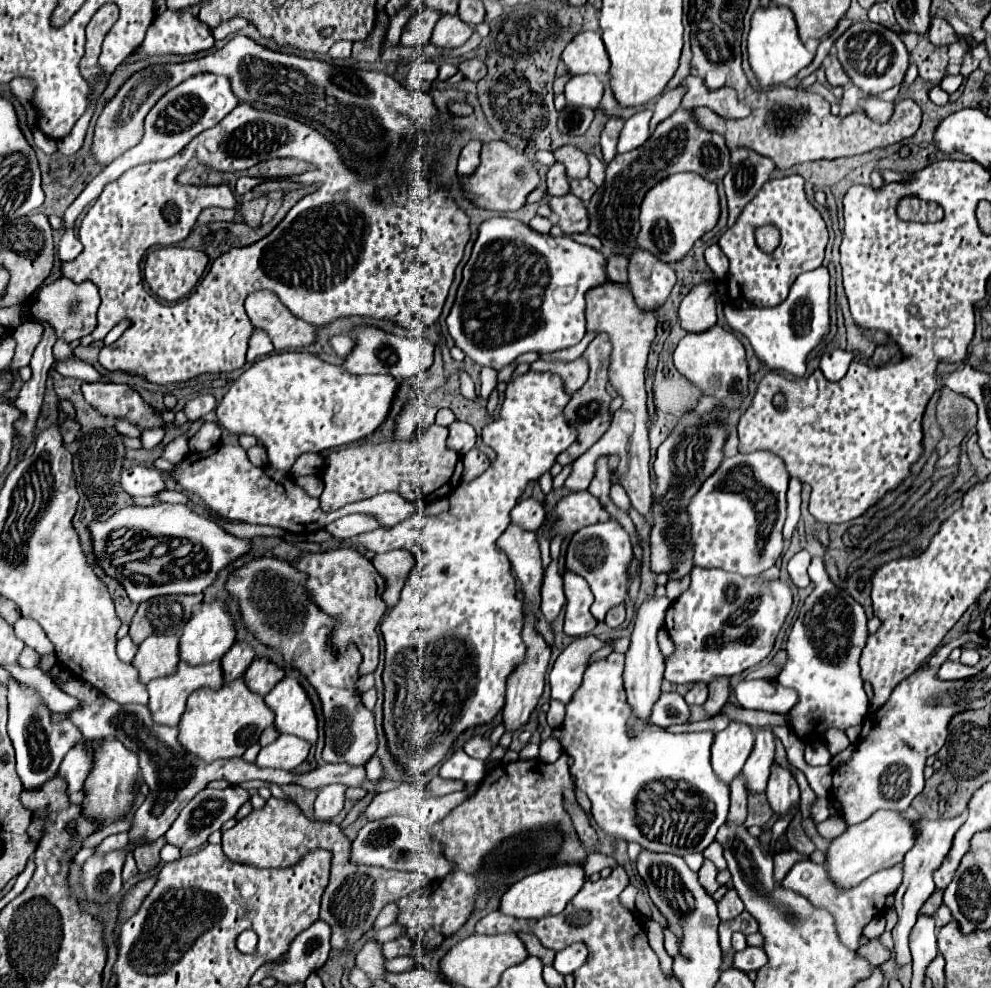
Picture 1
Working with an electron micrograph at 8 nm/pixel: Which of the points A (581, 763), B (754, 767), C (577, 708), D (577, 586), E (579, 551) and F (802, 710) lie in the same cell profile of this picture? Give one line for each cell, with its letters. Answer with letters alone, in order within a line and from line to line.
A C
B
D
E
F

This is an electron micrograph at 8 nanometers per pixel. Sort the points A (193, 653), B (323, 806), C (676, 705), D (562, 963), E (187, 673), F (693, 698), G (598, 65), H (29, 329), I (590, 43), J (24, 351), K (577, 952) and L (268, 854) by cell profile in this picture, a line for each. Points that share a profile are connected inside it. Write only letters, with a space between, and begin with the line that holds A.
A
B
C
D K
E
F
G I
H J
L

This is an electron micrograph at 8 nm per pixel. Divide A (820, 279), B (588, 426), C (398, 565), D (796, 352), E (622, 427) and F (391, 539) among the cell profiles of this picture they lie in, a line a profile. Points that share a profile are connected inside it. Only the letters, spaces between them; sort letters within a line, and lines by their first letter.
A D
B
C
E
F

